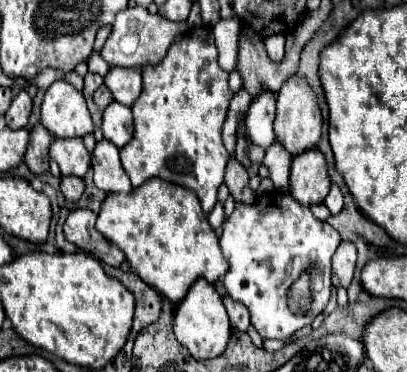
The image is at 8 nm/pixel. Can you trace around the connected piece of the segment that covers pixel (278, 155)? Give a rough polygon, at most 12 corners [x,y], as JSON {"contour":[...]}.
{"contour":[[270,146],[264,164],[274,190],[290,194],[292,156]]}

